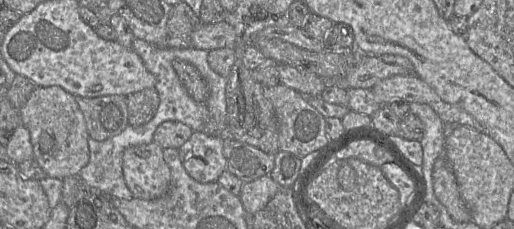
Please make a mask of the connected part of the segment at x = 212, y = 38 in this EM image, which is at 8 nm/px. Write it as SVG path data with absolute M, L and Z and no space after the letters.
M226 21L201 24L191 35L193 48L213 50L225 47L234 47L237 35L234 28Z

